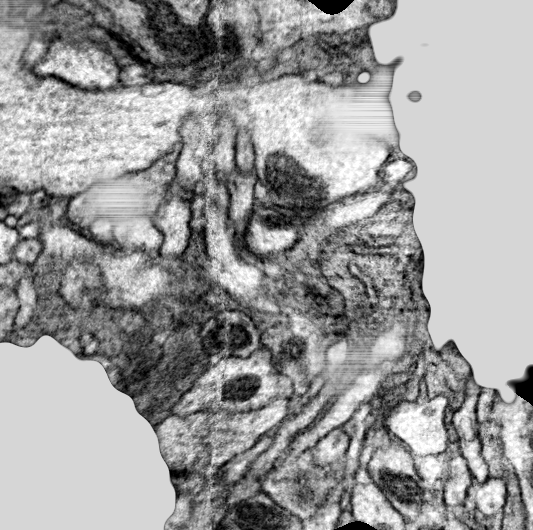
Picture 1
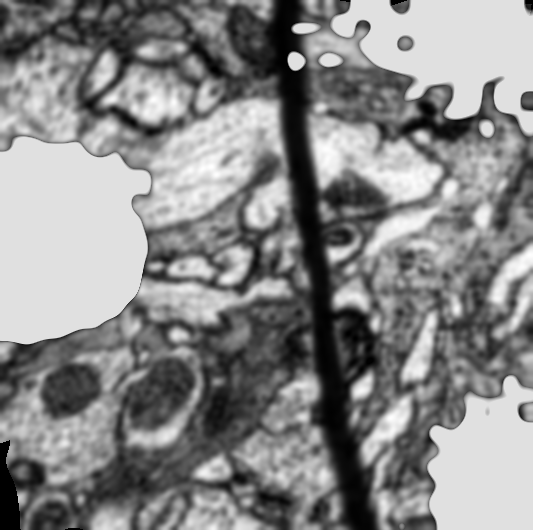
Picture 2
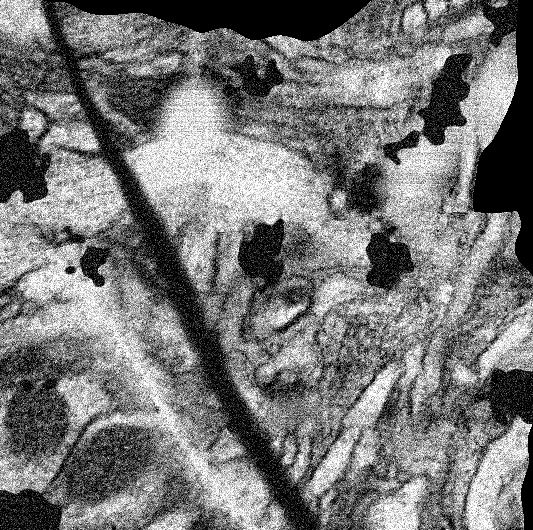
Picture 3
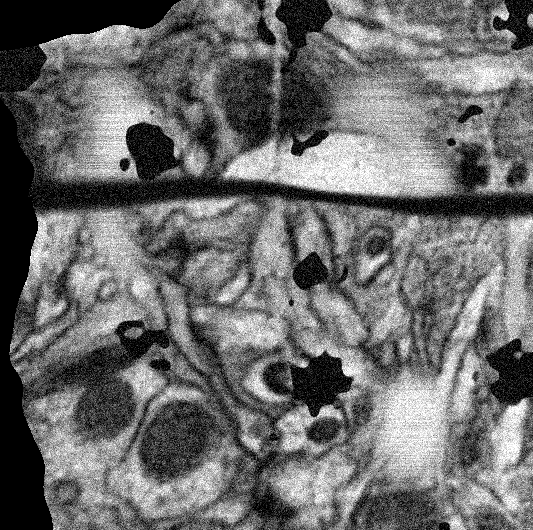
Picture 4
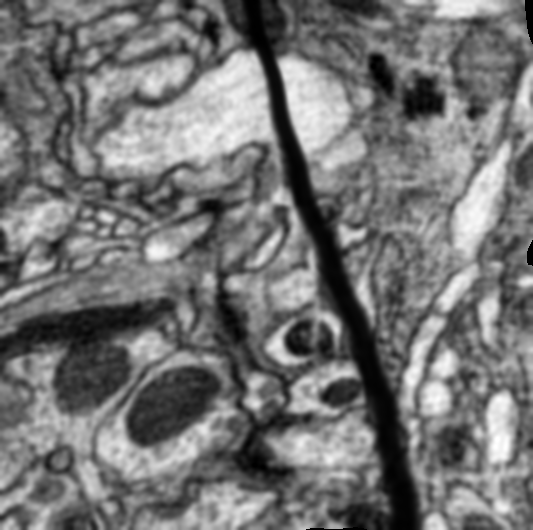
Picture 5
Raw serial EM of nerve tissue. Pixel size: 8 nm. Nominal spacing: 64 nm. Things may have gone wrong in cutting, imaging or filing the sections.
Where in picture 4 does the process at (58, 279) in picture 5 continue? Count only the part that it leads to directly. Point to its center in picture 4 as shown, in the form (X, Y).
(38, 341)

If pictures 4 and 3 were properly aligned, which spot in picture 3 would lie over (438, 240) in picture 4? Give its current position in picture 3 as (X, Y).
(361, 305)

